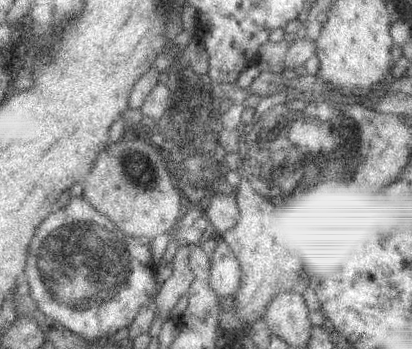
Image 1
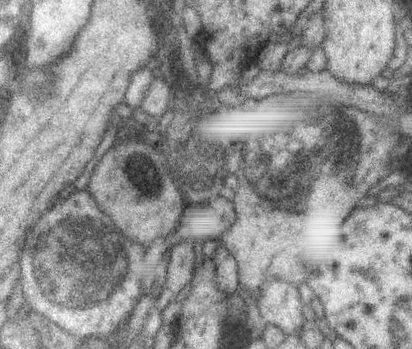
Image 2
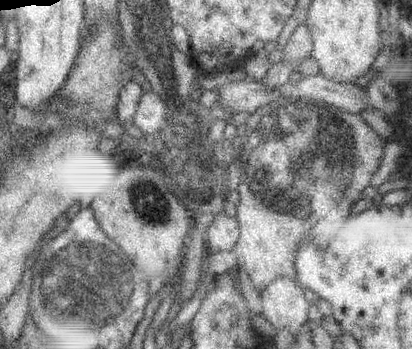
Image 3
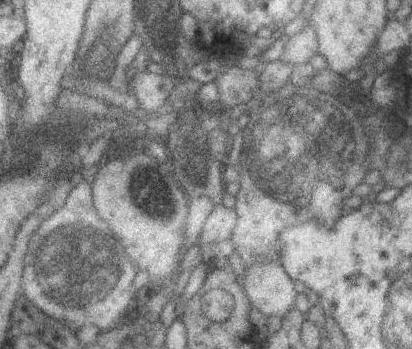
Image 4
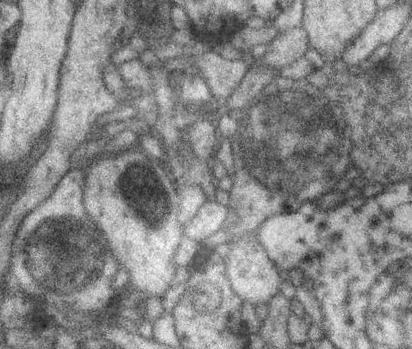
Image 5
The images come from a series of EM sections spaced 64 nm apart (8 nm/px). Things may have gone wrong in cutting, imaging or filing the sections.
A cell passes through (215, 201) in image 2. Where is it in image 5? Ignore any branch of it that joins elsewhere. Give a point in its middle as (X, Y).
(212, 217)

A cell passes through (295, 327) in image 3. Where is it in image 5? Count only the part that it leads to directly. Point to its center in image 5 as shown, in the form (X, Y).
(252, 273)

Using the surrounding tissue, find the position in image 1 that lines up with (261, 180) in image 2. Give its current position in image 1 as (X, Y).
(261, 179)

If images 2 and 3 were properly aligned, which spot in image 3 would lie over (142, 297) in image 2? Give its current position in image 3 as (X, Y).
(152, 316)

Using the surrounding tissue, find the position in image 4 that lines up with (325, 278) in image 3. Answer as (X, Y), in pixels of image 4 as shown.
(319, 272)

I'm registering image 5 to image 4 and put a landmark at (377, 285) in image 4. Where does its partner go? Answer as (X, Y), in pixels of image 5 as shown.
(366, 280)

